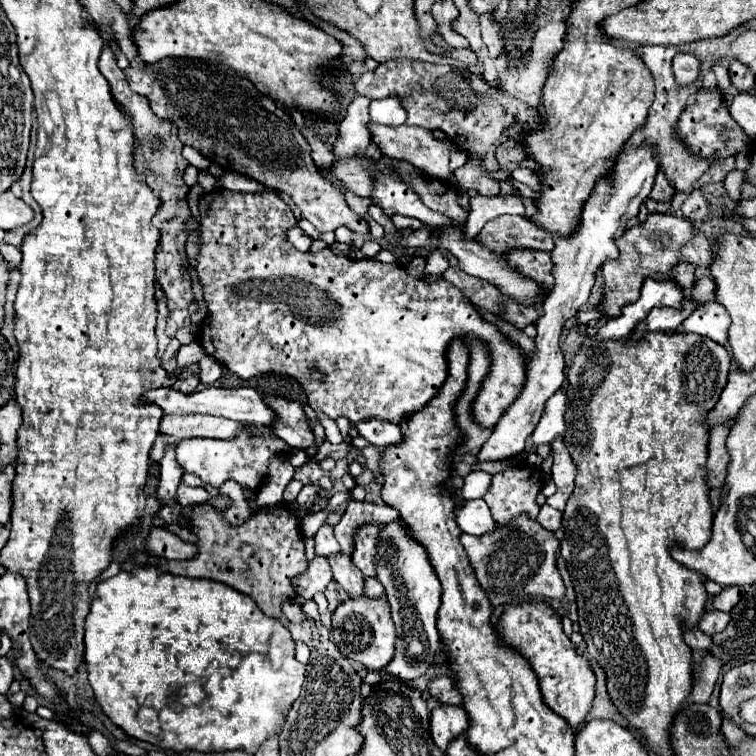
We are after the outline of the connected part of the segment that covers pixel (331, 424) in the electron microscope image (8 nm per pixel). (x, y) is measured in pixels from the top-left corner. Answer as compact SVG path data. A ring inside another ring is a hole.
M317 413L317 417L321 419L321 423L323 423L323 427L325 427L325 437L327 437L331 443L341 443L343 437L341 437L341 433L339 433L335 421L329 419L329 417L323 415L323 413Z

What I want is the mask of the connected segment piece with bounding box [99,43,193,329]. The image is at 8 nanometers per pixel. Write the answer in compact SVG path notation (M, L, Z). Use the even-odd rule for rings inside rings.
M105 43L101 59L99 59L99 71L105 75L105 79L111 85L115 101L119 101L129 113L133 115L135 125L135 167L139 173L147 175L147 185L153 189L155 197L161 199L159 211L153 215L153 225L161 231L161 243L155 253L155 281L165 291L169 317L177 323L181 329L185 325L185 311L187 305L193 301L191 291L191 277L187 275L187 253L185 253L185 241L189 231L185 231L185 225L191 217L189 205L187 205L187 185L183 181L183 171L189 165L187 159L181 155L183 143L177 137L177 131L173 135L173 123L159 119L149 105L147 97L141 97L129 89L129 81L125 81L125 73L117 67L117 59L113 53L113 43Z

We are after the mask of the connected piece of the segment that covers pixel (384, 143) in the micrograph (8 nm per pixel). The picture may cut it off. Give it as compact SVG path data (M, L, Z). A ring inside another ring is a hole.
M369 121L369 129L371 129L371 139L381 147L383 155L409 161L419 171L423 171L427 177L437 177L437 179L441 177L445 181L451 177L451 169L449 169L451 151L449 151L449 145L439 141L439 139L435 139L433 133L429 133L429 129L409 127L409 125L387 127L387 125L379 125L379 123L371 123L371 121Z

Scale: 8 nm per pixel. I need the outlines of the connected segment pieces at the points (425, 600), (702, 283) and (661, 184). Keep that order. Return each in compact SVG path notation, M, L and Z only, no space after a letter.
M395 519L381 529L381 545L377 547L375 569L377 579L385 587L387 599L391 603L391 617L397 627L397 653L387 665L387 673L401 681L413 681L427 673L439 649L441 637L435 625L437 609L441 603L439 577L430 564L425 547L419 541L413 541L401 519Z
M711 277L697 279L695 287L691 289L691 301L697 307L703 307L709 301L715 301L715 281Z
M659 173L655 177L655 185L653 185L653 191L651 191L651 199L655 201L661 201L661 203L667 203L671 201L671 197L675 195L675 189L669 185L669 181L663 177L663 173Z

